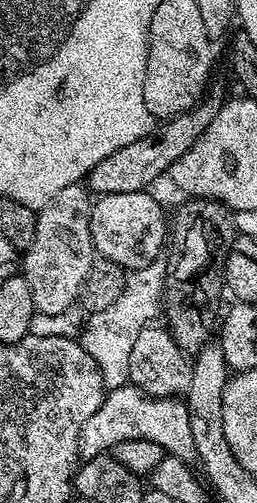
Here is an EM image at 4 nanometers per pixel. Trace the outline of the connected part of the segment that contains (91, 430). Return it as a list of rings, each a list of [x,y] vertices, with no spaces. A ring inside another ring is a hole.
[[[131,384],[109,389],[102,404],[80,433],[81,459],[93,458],[95,454],[111,451],[126,440],[150,440],[161,446],[165,455],[192,460],[196,458],[194,432],[190,432],[190,412],[187,401],[175,398],[151,398]]]

